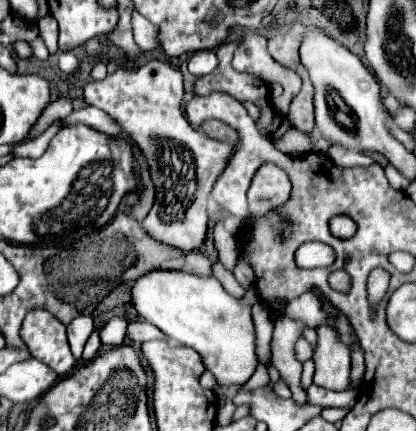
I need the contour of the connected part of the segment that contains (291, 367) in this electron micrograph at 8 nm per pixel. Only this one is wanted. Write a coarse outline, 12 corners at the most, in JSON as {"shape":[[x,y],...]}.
{"shape":[[287,316],[273,328],[273,366],[289,384],[293,400],[305,404],[295,342],[301,330]]}

